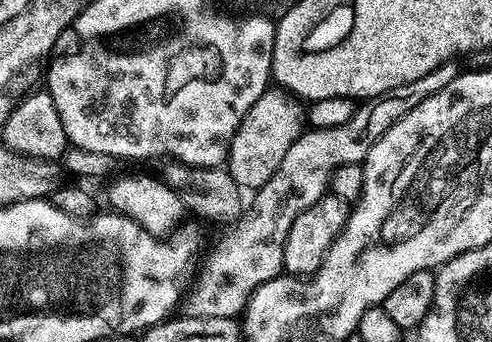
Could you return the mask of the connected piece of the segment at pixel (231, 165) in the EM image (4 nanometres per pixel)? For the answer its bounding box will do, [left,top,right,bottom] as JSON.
[226,88,306,192]

